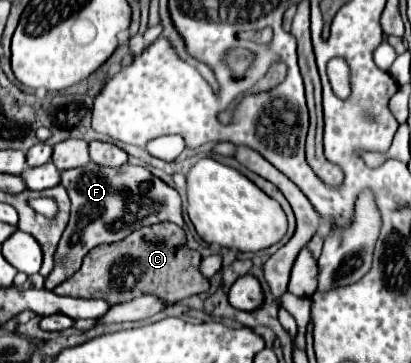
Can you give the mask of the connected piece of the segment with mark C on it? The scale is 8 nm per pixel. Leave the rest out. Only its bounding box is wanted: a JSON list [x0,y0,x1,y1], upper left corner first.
[56,223,210,305]

